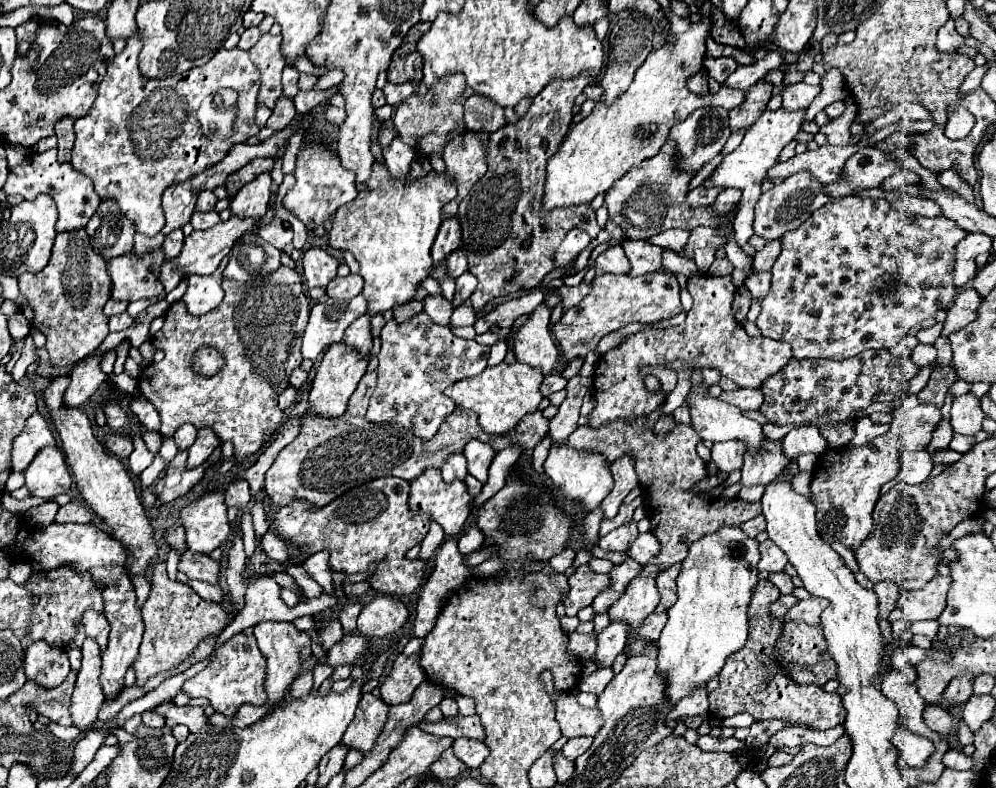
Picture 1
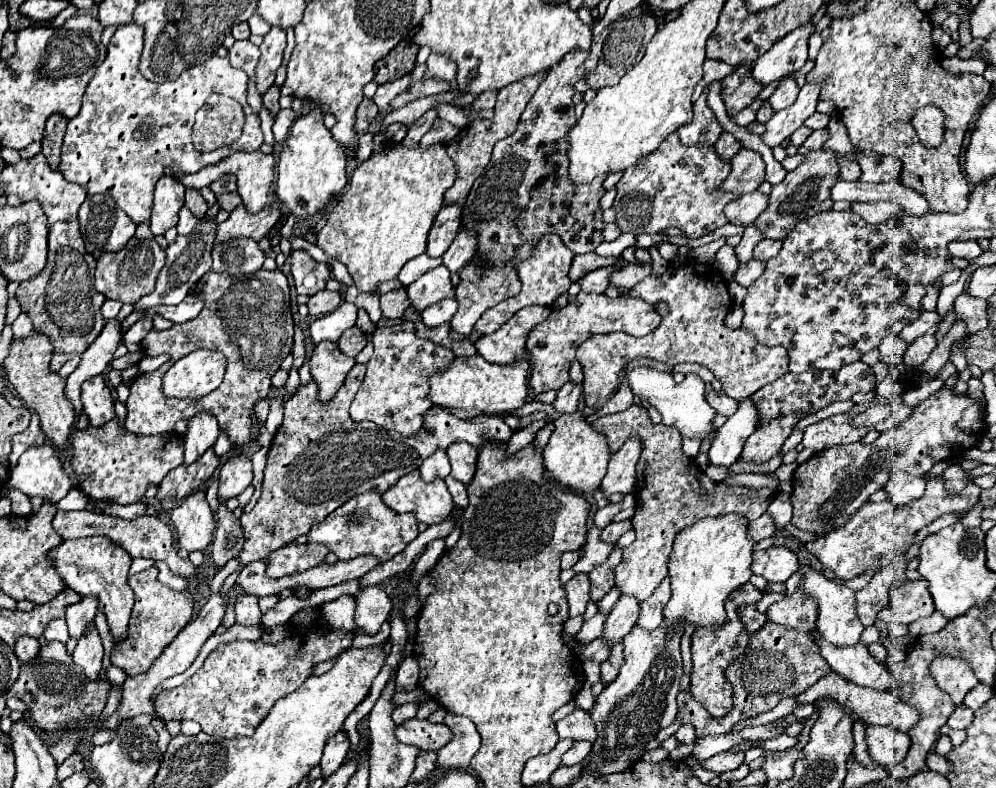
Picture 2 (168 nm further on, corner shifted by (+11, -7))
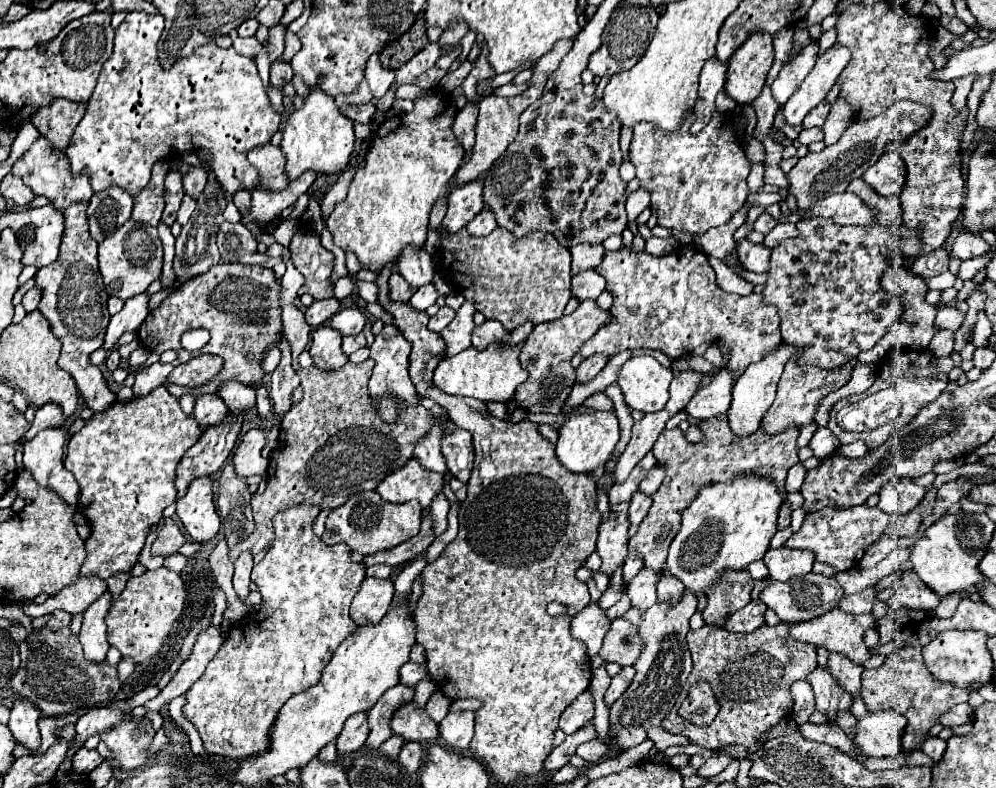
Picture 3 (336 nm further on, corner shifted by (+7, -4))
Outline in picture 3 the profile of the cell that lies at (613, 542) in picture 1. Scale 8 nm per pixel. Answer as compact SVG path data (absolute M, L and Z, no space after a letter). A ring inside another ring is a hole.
M636 490L636 492L632 494L632 502L630 502L630 510L628 510L630 524L632 524L632 526L638 526L638 524L644 520L644 516L648 514L650 506L652 506L652 498L646 496L646 494L642 494L640 490Z

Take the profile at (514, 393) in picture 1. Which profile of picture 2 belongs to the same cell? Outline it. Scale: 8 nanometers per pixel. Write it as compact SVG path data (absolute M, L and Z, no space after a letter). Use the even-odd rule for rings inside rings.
M480 355L468 359L456 359L456 365L452 365L452 369L432 377L430 401L444 409L464 409L464 411L478 409L480 413L486 415L506 417L512 415L516 409L520 409L530 395L528 369L530 369L528 361L520 361L518 367L510 367L510 365L488 363Z

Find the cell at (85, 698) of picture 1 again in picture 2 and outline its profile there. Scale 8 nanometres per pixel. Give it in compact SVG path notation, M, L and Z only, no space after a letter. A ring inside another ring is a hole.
M88 629L88 633L78 641L72 659L76 665L80 665L86 673L86 677L90 681L96 681L98 671L102 667L102 657L104 657L104 649L102 649L102 641L96 629Z

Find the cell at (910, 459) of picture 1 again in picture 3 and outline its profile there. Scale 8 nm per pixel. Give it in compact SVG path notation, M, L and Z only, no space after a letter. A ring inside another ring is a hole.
M898 478L890 480L880 490L880 502L878 508L886 514L898 514L904 516L912 512L924 498L926 488L916 486L910 478Z

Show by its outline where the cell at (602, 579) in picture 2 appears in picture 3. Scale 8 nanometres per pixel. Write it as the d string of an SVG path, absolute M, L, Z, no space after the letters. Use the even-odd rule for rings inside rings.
M620 502L610 506L610 512L616 514L616 518L600 520L598 526L598 554L602 558L602 572L606 576L612 576L616 568L620 568L628 554L628 506L630 502Z

